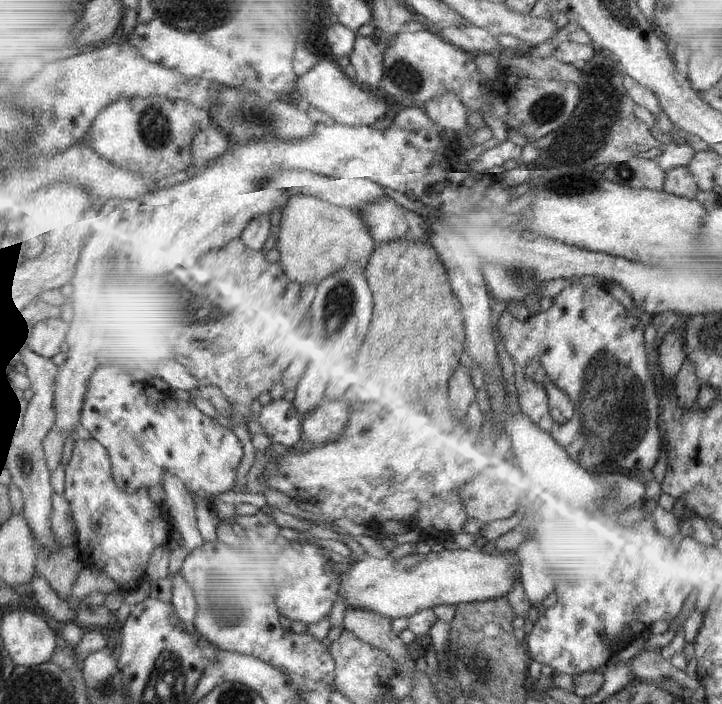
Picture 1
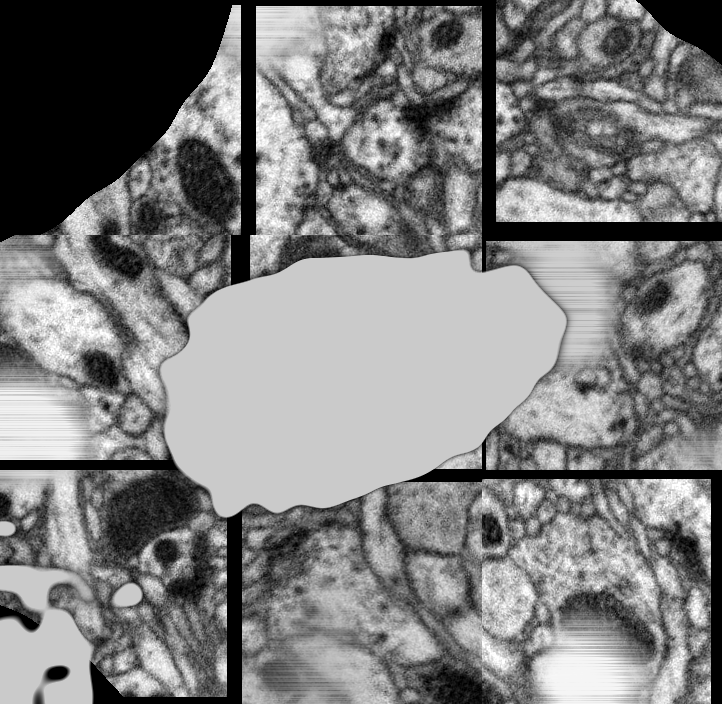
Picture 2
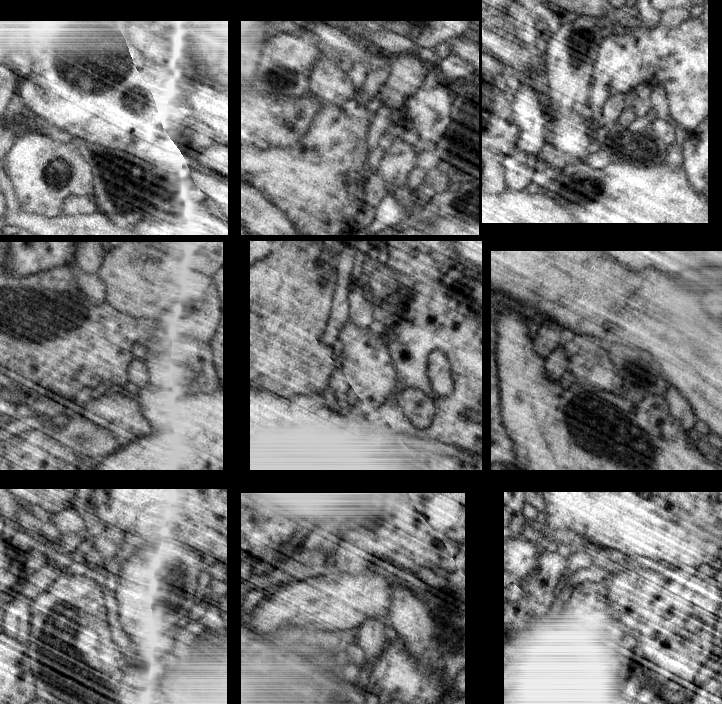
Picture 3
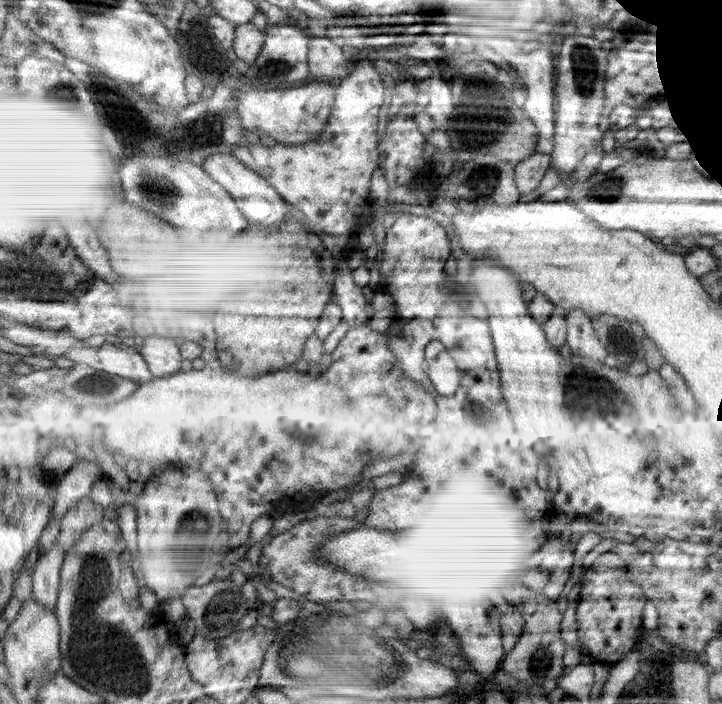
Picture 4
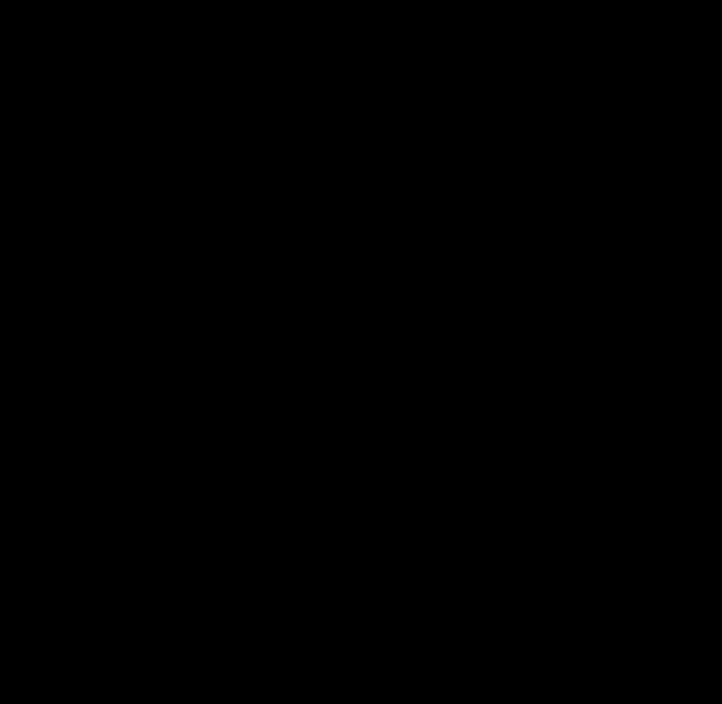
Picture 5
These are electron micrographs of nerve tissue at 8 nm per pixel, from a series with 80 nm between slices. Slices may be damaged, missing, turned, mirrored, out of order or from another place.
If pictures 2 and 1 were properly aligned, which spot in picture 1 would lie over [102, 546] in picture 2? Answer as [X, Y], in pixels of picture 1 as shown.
[608, 72]

